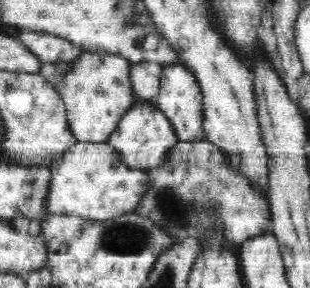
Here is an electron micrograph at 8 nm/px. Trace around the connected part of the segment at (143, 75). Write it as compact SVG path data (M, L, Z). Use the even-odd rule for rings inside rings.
M154 61L132 63L129 76L138 102L152 101L158 96L163 66Z

